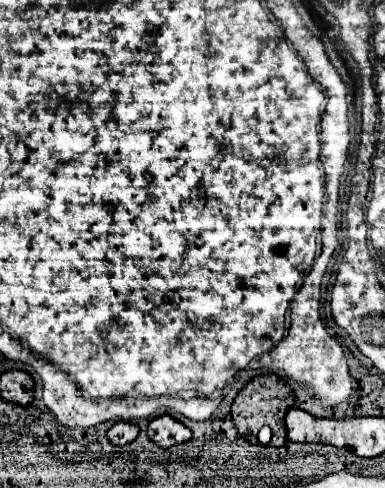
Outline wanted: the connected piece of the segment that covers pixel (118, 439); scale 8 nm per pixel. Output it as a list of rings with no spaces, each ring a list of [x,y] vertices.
[[[118,422],[108,430],[108,440],[114,446],[124,446],[138,436],[138,426],[130,422]]]

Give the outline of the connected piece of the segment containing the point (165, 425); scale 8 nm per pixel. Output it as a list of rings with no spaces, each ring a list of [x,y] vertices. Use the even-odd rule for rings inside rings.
[[[158,416],[148,424],[148,438],[160,448],[170,448],[192,438],[192,432],[172,416]]]

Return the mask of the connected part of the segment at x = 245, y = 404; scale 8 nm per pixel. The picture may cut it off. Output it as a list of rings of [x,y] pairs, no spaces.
[[[264,374],[264,376],[256,376],[252,378],[234,398],[232,402],[232,422],[238,430],[238,434],[242,438],[246,438],[248,442],[254,444],[256,434],[262,426],[270,426],[272,428],[272,440],[270,446],[282,446],[286,442],[286,428],[284,428],[284,416],[286,410],[292,406],[294,398],[292,398],[292,390],[290,386],[278,378],[276,374]]]

